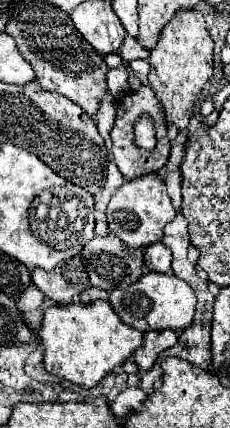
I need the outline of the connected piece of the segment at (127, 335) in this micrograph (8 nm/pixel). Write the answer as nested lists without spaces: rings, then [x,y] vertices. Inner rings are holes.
[[[95,300],[91,304],[73,302],[67,306],[47,308],[41,320],[39,340],[43,346],[43,366],[49,374],[85,388],[93,388],[105,374],[121,366],[133,350],[139,348],[143,334],[127,328],[127,324],[115,316],[107,302]]]

